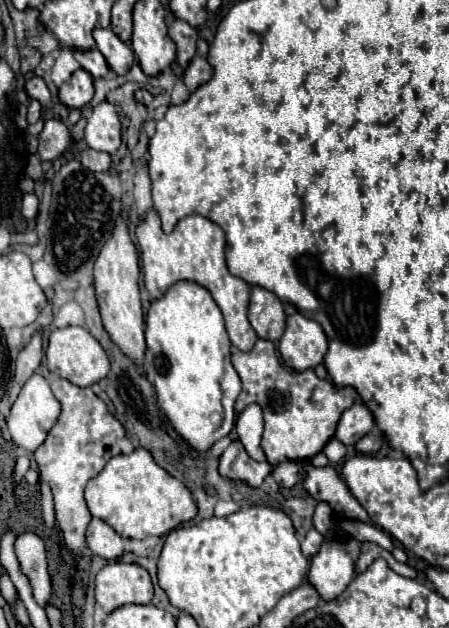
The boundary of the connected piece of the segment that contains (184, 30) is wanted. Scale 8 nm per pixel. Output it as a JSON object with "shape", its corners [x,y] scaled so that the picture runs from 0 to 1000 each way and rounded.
{"shape":[[[388,32],[388,38],[379,41],[374,48],[374,57],[388,64],[392,70],[392,99],[401,102],[401,108],[410,111],[428,89],[437,86],[437,64],[441,64],[441,54],[437,48],[414,38],[410,32]]]}

